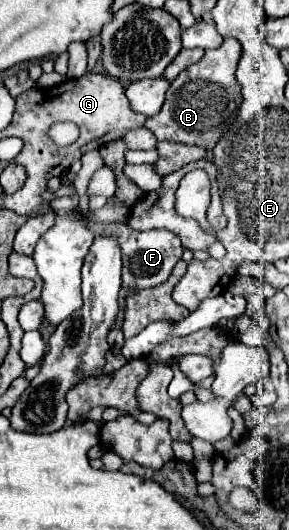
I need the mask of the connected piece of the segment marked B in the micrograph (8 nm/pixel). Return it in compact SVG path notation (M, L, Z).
M224 38L220 48L206 50L198 64L188 66L176 80L170 82L162 110L146 120L146 128L152 130L158 140L194 144L212 150L238 116L242 94L234 72L240 56L242 50L236 38Z

